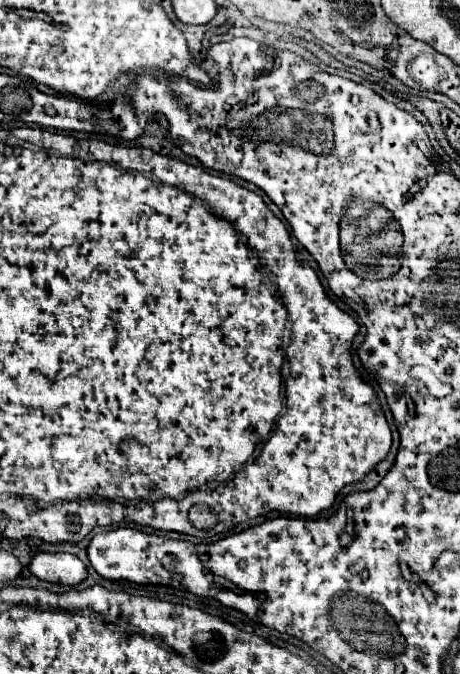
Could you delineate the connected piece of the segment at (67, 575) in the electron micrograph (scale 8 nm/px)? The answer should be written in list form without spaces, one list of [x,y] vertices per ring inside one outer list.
[[[37,553],[29,563],[29,571],[41,581],[61,585],[77,585],[87,577],[83,561],[69,553]]]

